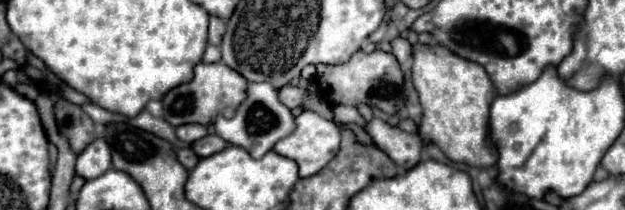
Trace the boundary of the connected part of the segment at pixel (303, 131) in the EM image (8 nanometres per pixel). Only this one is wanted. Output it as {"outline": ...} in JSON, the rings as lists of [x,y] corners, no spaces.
{"outline":[[[302,111],[296,117],[296,131],[292,135],[284,137],[282,141],[278,141],[274,151],[284,155],[284,157],[294,159],[300,167],[300,177],[310,177],[310,175],[318,173],[322,167],[326,167],[338,155],[338,151],[340,151],[340,133],[342,131],[334,121],[328,121],[328,119],[320,117],[314,111]]]}

